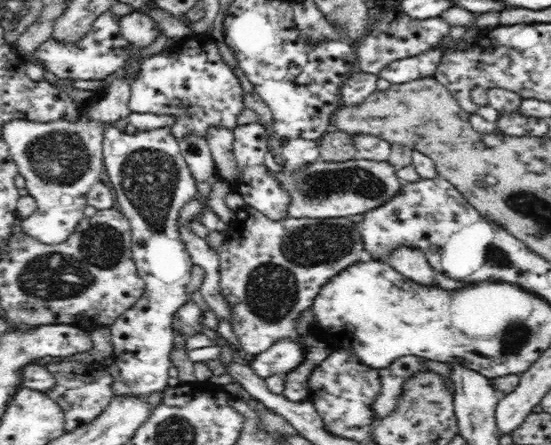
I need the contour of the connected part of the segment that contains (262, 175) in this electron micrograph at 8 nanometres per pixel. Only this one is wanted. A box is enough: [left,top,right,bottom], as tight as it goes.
[220,122,292,222]

